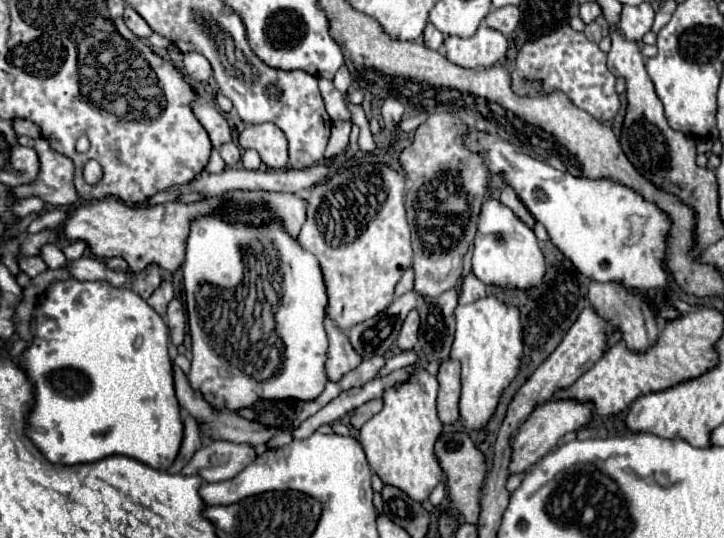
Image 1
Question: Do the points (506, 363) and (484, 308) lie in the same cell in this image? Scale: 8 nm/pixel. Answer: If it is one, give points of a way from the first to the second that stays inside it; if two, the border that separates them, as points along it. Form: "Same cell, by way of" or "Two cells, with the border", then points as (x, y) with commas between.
Same cell, by way of (501, 362), (495, 329)

